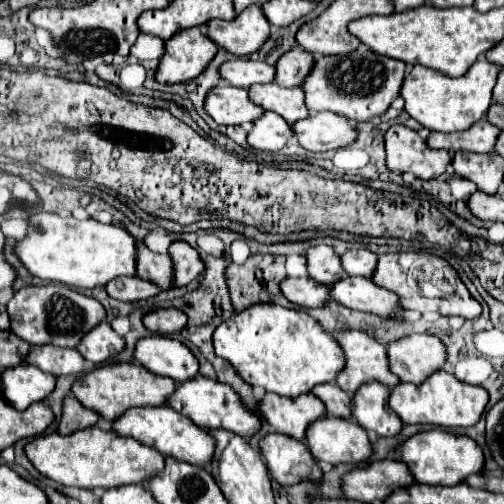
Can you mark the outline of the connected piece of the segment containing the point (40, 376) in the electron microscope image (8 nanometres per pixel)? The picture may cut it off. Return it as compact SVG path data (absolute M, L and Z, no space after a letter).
M30 364L2 372L2 396L18 410L26 410L34 402L44 402L54 388L56 378Z

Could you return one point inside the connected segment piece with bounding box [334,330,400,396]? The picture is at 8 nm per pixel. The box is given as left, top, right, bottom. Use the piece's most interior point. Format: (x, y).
(366, 360)

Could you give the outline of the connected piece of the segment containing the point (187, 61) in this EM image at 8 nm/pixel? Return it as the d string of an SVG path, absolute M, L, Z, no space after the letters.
M186 28L176 32L170 40L164 42L164 54L160 56L158 68L154 78L160 84L178 84L178 82L188 82L192 78L196 78L206 66L208 62L214 58L218 46L200 30L200 28Z

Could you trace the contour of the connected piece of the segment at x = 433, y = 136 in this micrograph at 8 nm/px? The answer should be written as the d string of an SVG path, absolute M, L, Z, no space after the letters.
M482 118L464 132L430 132L426 144L428 148L444 148L448 152L492 152L498 134L500 130Z

